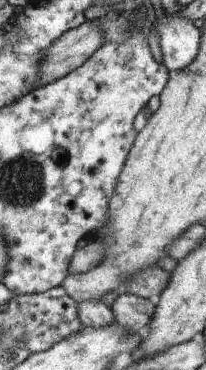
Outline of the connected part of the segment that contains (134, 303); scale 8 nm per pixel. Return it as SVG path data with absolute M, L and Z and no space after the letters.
M125 290L119 291L111 304L113 319L126 330L128 335L150 322L154 307L153 300L138 297Z

